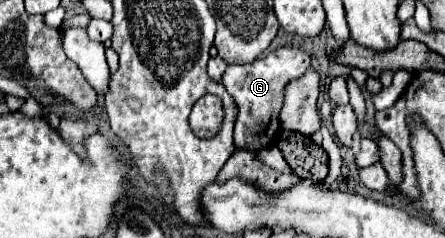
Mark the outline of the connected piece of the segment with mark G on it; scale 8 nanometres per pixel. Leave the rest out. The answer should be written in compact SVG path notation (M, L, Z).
M280 47L268 53L264 59L256 59L254 65L228 65L222 85L238 103L238 121L234 129L234 141L238 149L252 151L260 157L262 149L276 143L276 133L280 133L280 109L284 103L284 87L288 81L302 77L310 67L310 55L300 47Z

